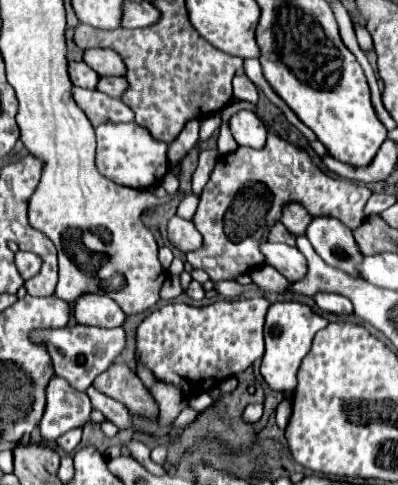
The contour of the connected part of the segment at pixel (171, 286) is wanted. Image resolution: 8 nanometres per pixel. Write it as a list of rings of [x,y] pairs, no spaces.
[[[168,276],[166,282],[164,282],[164,286],[162,286],[162,290],[160,290],[160,296],[162,296],[164,300],[172,300],[172,298],[176,298],[176,296],[180,296],[180,294],[182,294],[180,278],[178,278],[178,276]]]

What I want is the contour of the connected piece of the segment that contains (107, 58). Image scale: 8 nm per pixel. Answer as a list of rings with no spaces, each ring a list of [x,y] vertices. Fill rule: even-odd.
[[[92,48],[84,52],[84,62],[92,66],[100,76],[124,76],[126,64],[118,52],[106,48]]]

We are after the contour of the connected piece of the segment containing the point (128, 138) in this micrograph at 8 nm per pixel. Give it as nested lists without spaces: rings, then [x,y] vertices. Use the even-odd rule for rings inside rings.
[[[104,122],[96,126],[96,168],[108,180],[134,188],[134,190],[148,190],[158,186],[162,178],[170,172],[168,168],[168,144],[154,138],[148,128],[138,126],[136,122]]]

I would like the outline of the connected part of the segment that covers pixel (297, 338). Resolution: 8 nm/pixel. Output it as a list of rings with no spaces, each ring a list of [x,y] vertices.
[[[274,302],[268,308],[266,326],[264,326],[266,352],[262,358],[260,372],[272,390],[286,392],[286,390],[296,388],[296,372],[300,368],[300,362],[308,354],[316,332],[326,326],[328,326],[328,320],[314,314],[308,306],[304,306],[300,302]]]

